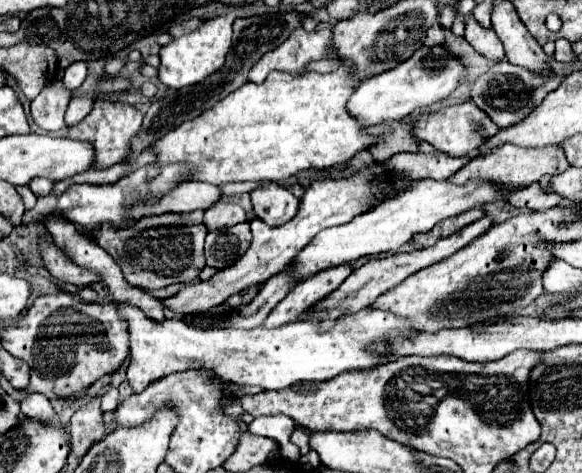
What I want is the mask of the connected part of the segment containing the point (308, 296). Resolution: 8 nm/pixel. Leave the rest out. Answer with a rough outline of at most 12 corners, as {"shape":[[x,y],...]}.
{"shape":[[329,268],[297,284],[267,316],[279,328],[303,316],[353,272]]}

